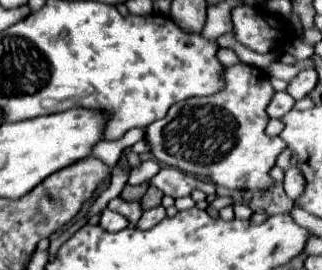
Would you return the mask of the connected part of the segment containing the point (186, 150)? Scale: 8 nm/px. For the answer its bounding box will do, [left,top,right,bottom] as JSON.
[146,62,286,190]

